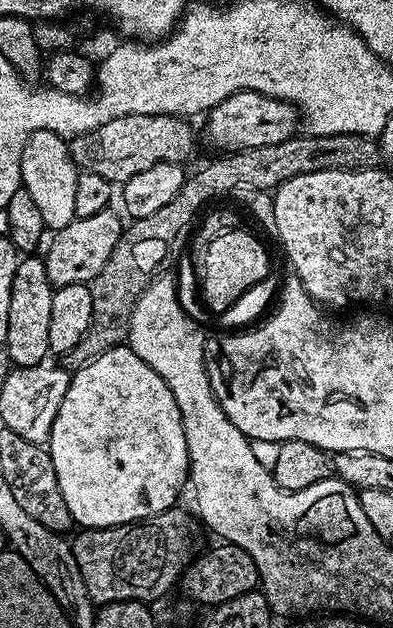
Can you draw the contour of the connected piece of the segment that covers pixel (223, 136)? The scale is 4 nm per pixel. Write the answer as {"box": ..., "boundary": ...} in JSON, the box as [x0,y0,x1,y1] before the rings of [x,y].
{"box":[206,89,301,151],"boundary":[[[242,89],[233,95],[223,97],[217,107],[206,114],[207,141],[219,151],[238,151],[266,144],[284,143],[296,136],[301,129],[299,110],[287,101],[258,93],[252,89]]]}

